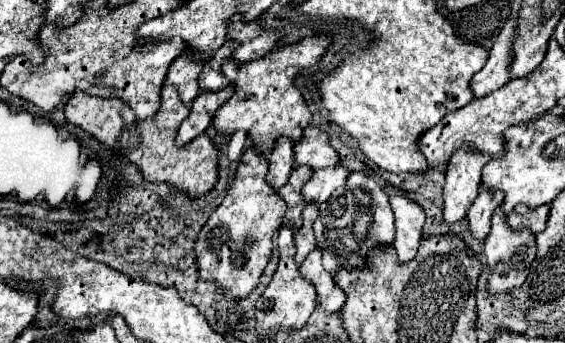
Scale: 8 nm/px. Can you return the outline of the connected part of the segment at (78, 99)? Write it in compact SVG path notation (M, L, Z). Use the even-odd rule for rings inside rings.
M165 86L161 90L161 108L159 112L149 120L139 120L125 102L111 98L101 100L93 98L85 92L73 94L65 104L65 118L69 124L85 130L91 138L99 140L107 148L111 148L115 154L125 156L127 162L135 164L145 182L165 182L169 186L179 188L189 198L201 198L209 194L209 190L217 182L217 150L207 134L197 136L185 146L175 146L175 134L179 130L179 124L189 116L189 108L177 98L177 90Z

